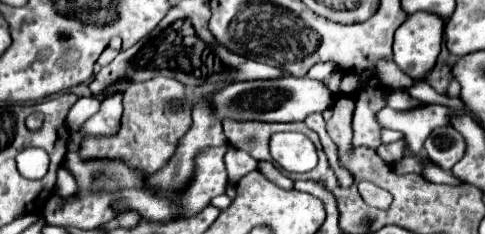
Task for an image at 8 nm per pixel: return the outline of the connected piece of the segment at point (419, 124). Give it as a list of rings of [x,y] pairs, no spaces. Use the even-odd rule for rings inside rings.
[[[428,105],[420,107],[416,111],[394,111],[386,107],[380,111],[378,121],[386,129],[396,129],[406,135],[408,143],[408,153],[410,155],[420,155],[424,149],[424,141],[430,135],[432,129],[440,125],[448,125],[448,117],[456,113],[444,105]]]

